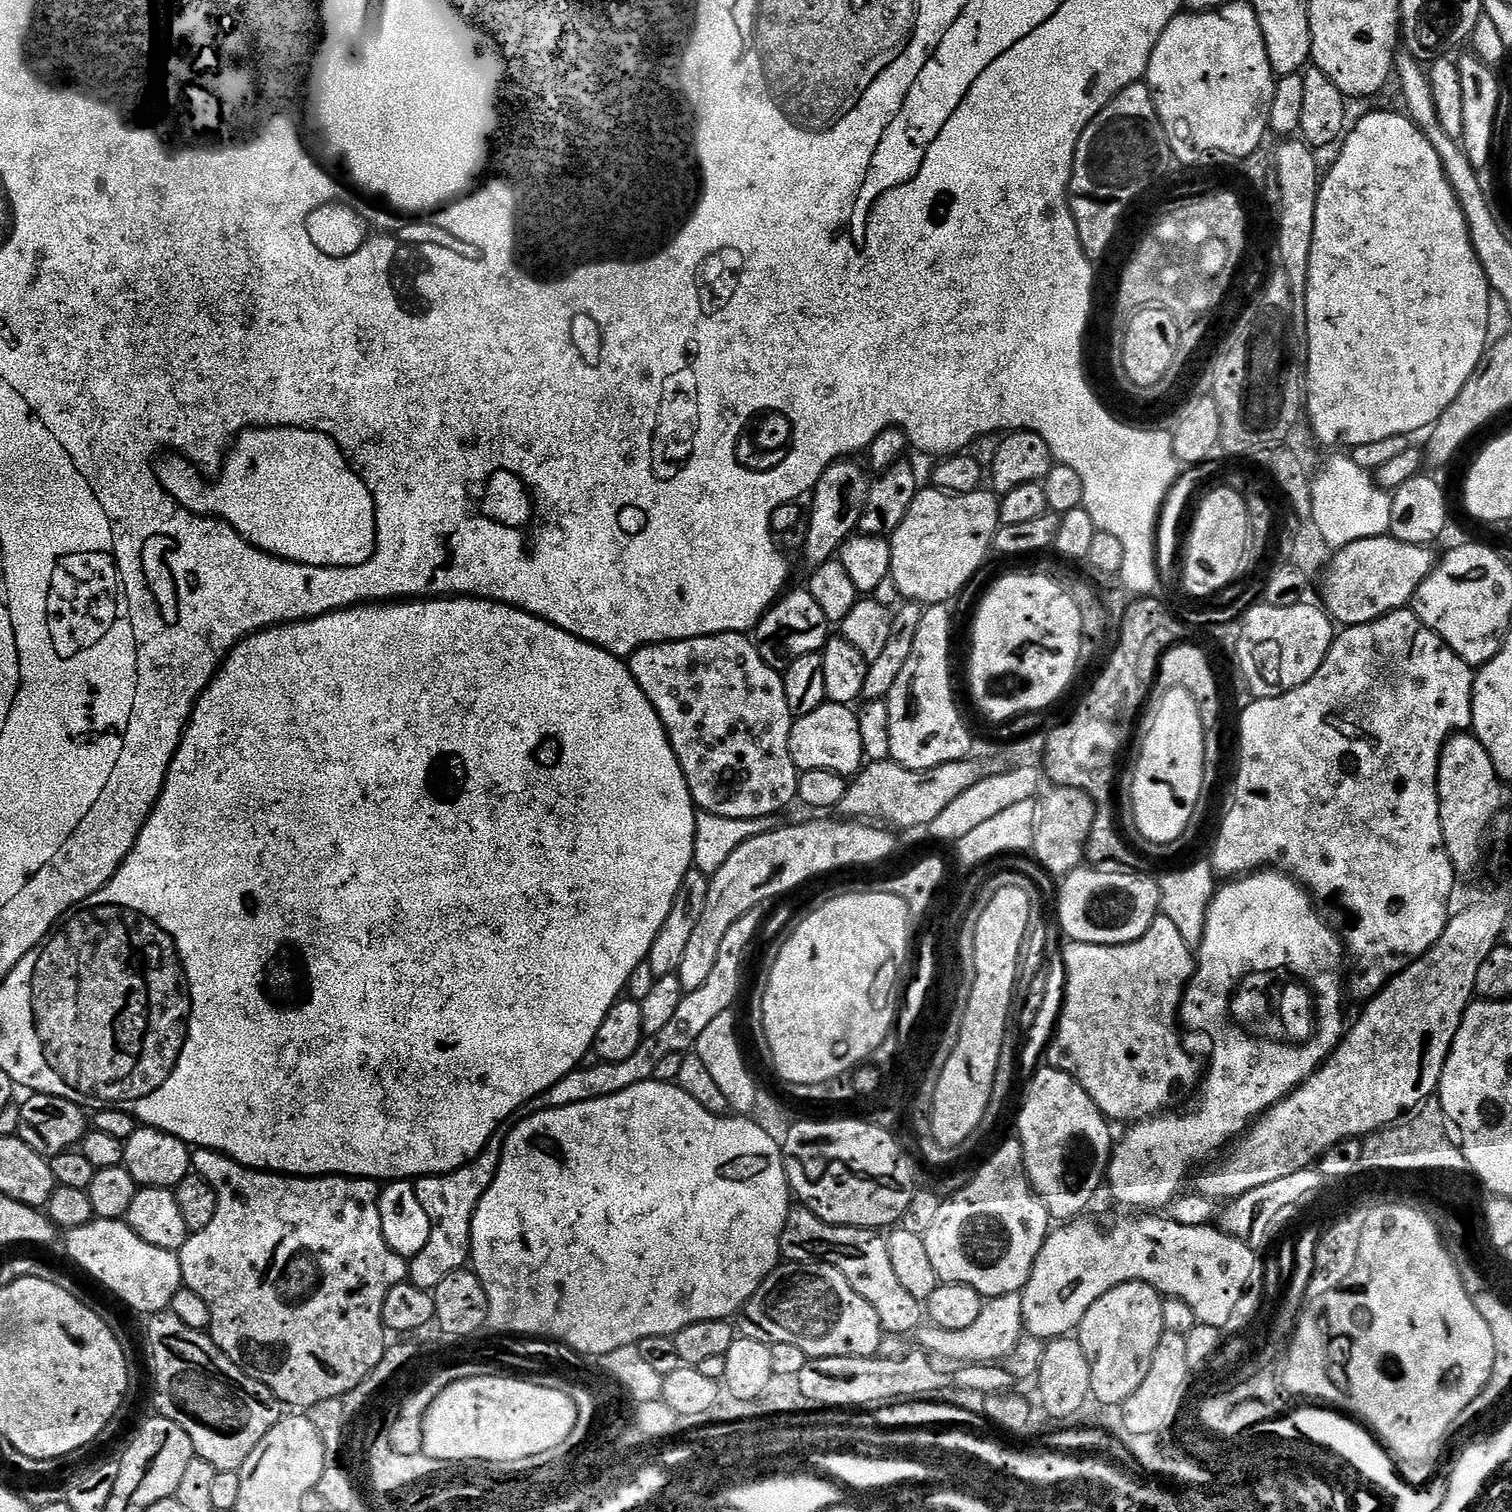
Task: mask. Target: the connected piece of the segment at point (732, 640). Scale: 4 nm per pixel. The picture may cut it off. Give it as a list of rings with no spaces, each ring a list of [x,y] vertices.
[[[719,632],[713,636],[695,636],[689,640],[667,640],[664,644],[647,644],[642,646],[631,656],[627,657],[626,663],[628,669],[634,674],[634,678],[638,682],[638,686],[642,686],[642,694],[646,694],[646,698],[650,698],[650,702],[654,706],[654,710],[660,715],[660,721],[664,724],[664,729],[668,731],[668,741],[672,744],[674,754],[678,758],[678,762],[684,771],[684,777],[688,783],[688,789],[692,795],[692,802],[697,809],[702,812],[709,812],[710,814],[718,814],[722,818],[738,818],[739,820],[762,820],[765,818],[775,817],[775,812],[780,812],[788,803],[793,803],[796,800],[796,782],[798,779],[798,770],[794,766],[794,762],[790,758],[790,730],[792,729],[793,715],[790,706],[786,706],[786,686],[784,685],[783,675],[777,669],[771,668],[762,658],[762,654],[758,654],[755,643],[745,633],[742,632]]]

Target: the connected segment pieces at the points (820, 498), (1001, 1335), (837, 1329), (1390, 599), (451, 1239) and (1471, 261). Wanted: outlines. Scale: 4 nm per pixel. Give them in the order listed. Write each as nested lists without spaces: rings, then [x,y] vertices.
[[[852,458],[837,460],[824,471],[811,493],[812,517],[809,520],[807,517],[806,520],[806,542],[802,549],[802,555],[809,564],[809,569],[818,568],[833,559],[844,545],[844,541],[859,529],[862,510],[868,497],[870,476],[863,467],[860,469],[856,462]]]
[[[1020,1293],[991,1297],[985,1301],[982,1313],[978,1319],[963,1330],[942,1330],[936,1325],[930,1324],[921,1327],[918,1332],[920,1345],[931,1355],[938,1355],[946,1360],[954,1361],[954,1364],[965,1363],[995,1363],[1005,1359],[1014,1350],[1020,1338],[1023,1336],[1022,1300]]]
[[[795,1262],[781,1263],[763,1280],[758,1290],[742,1309],[744,1321],[738,1324],[743,1335],[754,1338],[769,1346],[778,1342],[791,1342],[798,1346],[802,1354],[817,1360],[818,1358],[850,1358],[851,1356],[874,1356],[879,1353],[880,1342],[886,1333],[878,1322],[878,1314],[874,1314],[874,1306],[846,1282],[846,1278],[834,1266],[813,1262],[798,1264]]]
[[[1391,534],[1362,538],[1358,542],[1350,542],[1350,546],[1335,549],[1322,576],[1324,611],[1337,625],[1351,626],[1409,607],[1416,599],[1418,586],[1426,582],[1438,563],[1437,553],[1432,551],[1429,545],[1402,542]]]
[[[501,1126],[496,1133],[490,1138],[490,1142],[479,1152],[468,1164],[463,1164],[458,1170],[445,1172],[442,1176],[421,1176],[415,1181],[418,1202],[422,1202],[426,1214],[430,1214],[433,1220],[432,1229],[430,1230],[430,1242],[418,1253],[417,1256],[411,1257],[408,1266],[408,1280],[414,1286],[434,1290],[446,1274],[454,1274],[454,1270],[465,1267],[469,1263],[472,1255],[472,1219],[478,1210],[478,1202],[486,1190],[494,1182],[494,1174],[498,1174],[500,1165],[500,1152],[504,1148],[504,1139],[508,1136],[509,1129]]]
[[[1399,111],[1397,112],[1368,112],[1356,125],[1354,125],[1355,123],[1351,125],[1350,131],[1343,137],[1342,143],[1339,145],[1339,148],[1341,147],[1340,153],[1337,154],[1336,161],[1332,164],[1332,169],[1323,173],[1320,181],[1320,192],[1317,194],[1313,248],[1310,250],[1308,293],[1306,294],[1309,338],[1309,362],[1306,367],[1306,420],[1308,416],[1309,422],[1312,423],[1313,434],[1326,447],[1332,448],[1328,450],[1351,450],[1358,446],[1366,446],[1366,442],[1378,442],[1381,438],[1394,438],[1395,436],[1411,437],[1413,435],[1412,432],[1422,431],[1421,433],[1423,433],[1425,430],[1431,429],[1432,425],[1439,420],[1440,415],[1454,402],[1454,398],[1458,398],[1462,386],[1466,386],[1466,382],[1474,374],[1474,370],[1480,364],[1480,359],[1483,358],[1489,345],[1487,342],[1487,315],[1490,314],[1490,298],[1493,295],[1493,291],[1488,287],[1488,279],[1476,257],[1476,251],[1468,233],[1468,223],[1464,217],[1464,212],[1461,210],[1458,198],[1442,170],[1442,162],[1438,158],[1436,151],[1434,151],[1434,146],[1430,146],[1430,142],[1426,142],[1426,134],[1422,134],[1422,130],[1418,130],[1418,126],[1414,126],[1414,122],[1409,120],[1407,115],[1401,114]]]

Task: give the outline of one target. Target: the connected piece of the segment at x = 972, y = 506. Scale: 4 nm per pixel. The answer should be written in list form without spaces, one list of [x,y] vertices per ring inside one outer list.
[[[931,486],[921,487],[914,502],[902,518],[902,526],[892,533],[892,581],[898,586],[905,601],[921,606],[948,604],[971,582],[976,571],[984,564],[984,559],[994,548],[996,532],[1000,523],[1000,496],[991,490],[981,490],[970,494],[943,492]]]

